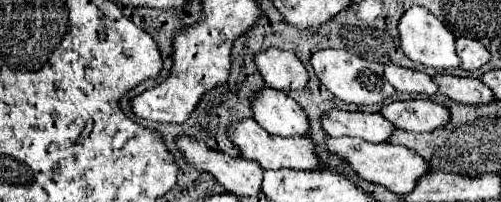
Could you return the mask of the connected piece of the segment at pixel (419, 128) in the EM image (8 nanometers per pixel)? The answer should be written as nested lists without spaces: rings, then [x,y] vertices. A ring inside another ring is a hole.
[[[410,99],[384,105],[382,117],[388,119],[396,129],[422,133],[442,127],[448,121],[448,109],[430,99]]]

